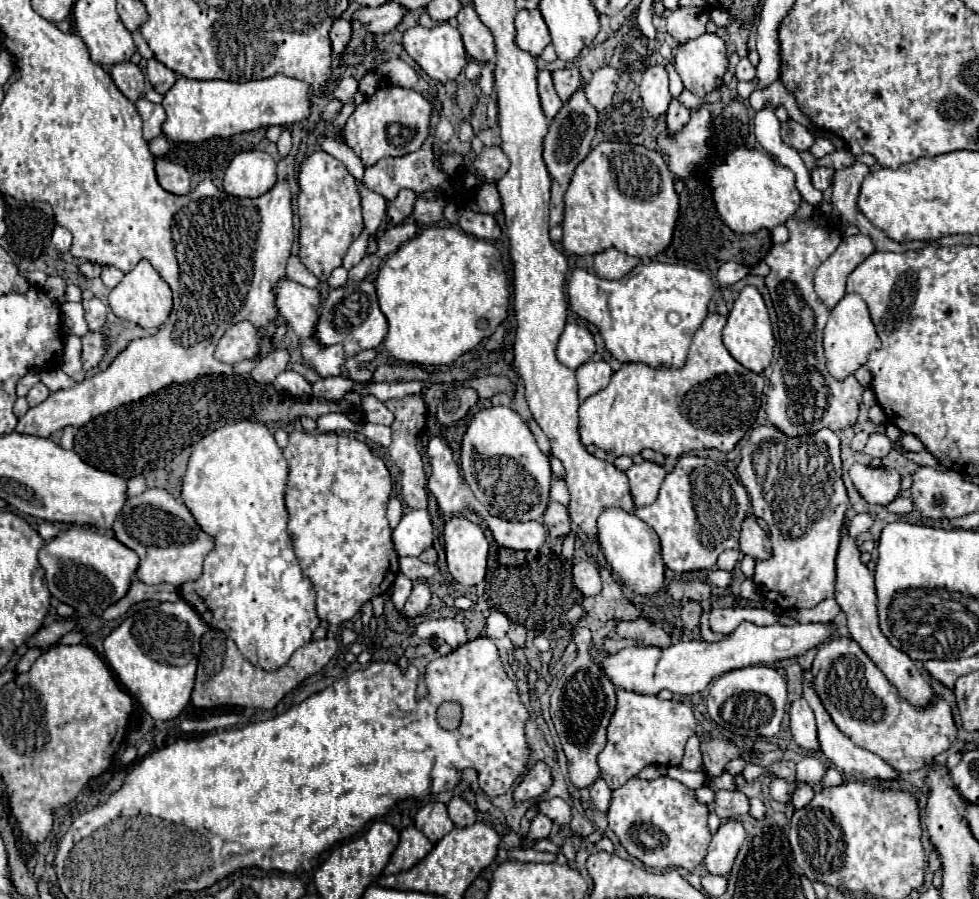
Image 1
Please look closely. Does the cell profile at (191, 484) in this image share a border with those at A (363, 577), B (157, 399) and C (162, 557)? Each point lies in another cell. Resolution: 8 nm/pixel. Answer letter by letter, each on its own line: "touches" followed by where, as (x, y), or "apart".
A: touches (292, 543)
B: touches (217, 428)
C: touches (203, 531)

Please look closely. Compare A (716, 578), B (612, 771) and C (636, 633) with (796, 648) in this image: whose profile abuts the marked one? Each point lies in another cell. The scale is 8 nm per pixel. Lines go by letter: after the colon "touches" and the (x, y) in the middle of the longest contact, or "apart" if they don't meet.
A: apart
B: touches (637, 692)
C: touches (655, 646)

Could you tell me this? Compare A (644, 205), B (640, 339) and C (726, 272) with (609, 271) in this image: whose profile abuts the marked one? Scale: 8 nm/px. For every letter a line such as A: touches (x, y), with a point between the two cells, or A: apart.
A: touches (619, 250)
B: touches (617, 278)
C: apart

